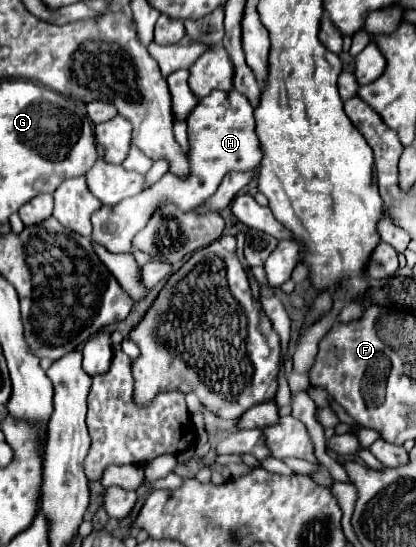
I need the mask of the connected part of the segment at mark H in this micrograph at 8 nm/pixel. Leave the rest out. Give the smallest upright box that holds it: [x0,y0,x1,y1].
[91,90,261,252]

